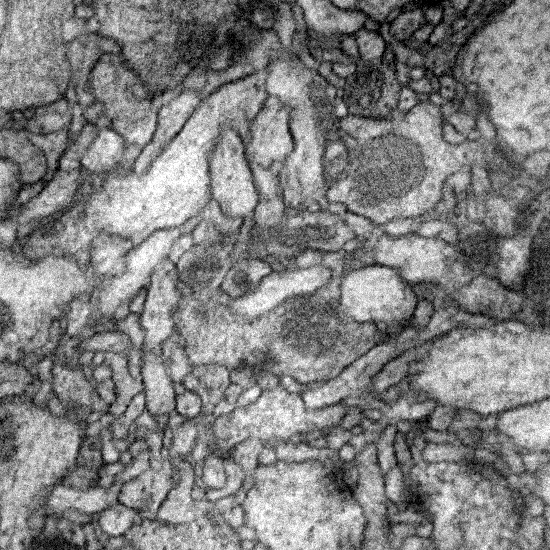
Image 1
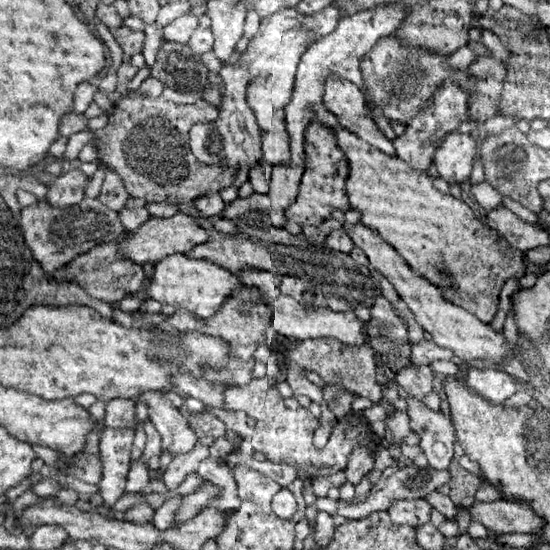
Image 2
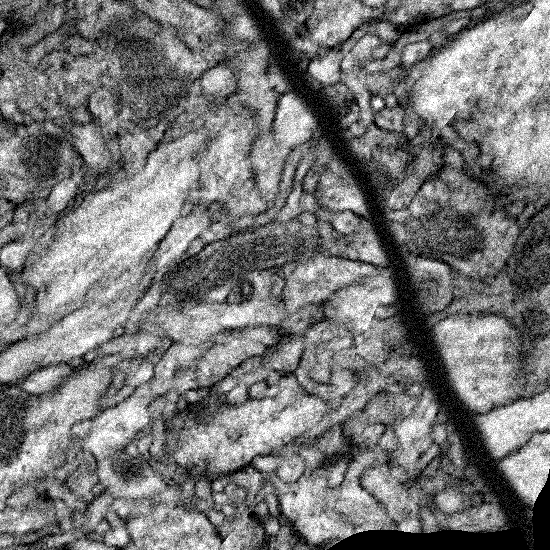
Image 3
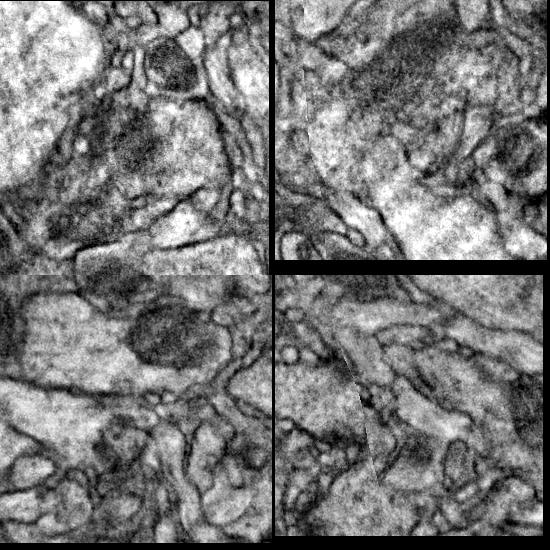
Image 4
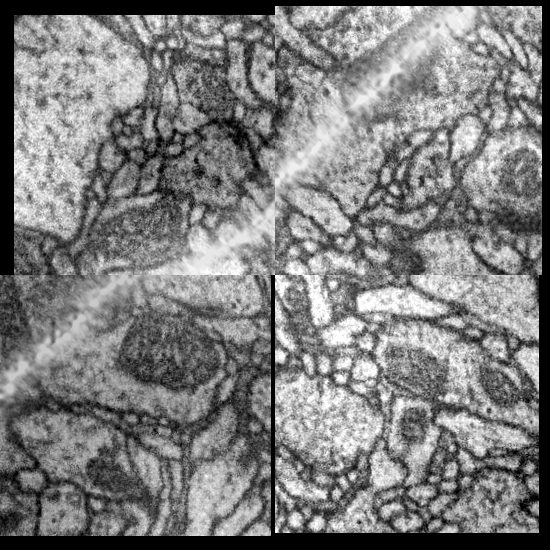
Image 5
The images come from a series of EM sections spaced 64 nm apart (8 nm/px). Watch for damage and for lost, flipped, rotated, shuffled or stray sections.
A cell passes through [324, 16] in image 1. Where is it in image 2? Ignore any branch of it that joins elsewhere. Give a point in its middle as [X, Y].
[227, 15]

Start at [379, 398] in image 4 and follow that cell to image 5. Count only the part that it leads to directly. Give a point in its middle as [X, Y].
[364, 368]

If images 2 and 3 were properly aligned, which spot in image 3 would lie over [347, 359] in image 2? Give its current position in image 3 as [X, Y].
[206, 351]

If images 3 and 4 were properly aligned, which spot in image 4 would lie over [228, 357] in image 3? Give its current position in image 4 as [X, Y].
[318, 320]

